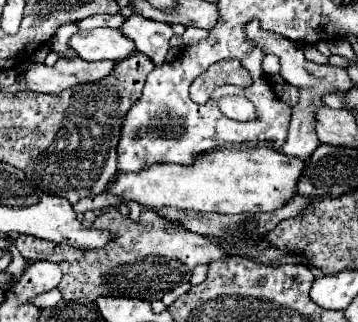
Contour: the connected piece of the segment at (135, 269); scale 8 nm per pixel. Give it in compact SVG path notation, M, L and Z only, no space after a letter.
M112 208L88 226L116 234L116 238L110 240L106 246L94 250L72 248L28 234L20 234L16 240L16 248L26 260L46 258L62 266L64 278L58 284L58 290L62 292L64 300L96 300L98 296L130 296L148 302L160 300L164 292L170 292L176 286L188 282L196 266L230 258L230 254L220 244L212 242L212 238L190 232L178 222L172 224L170 220L158 216L148 208L142 210L140 220L122 216L118 208Z

